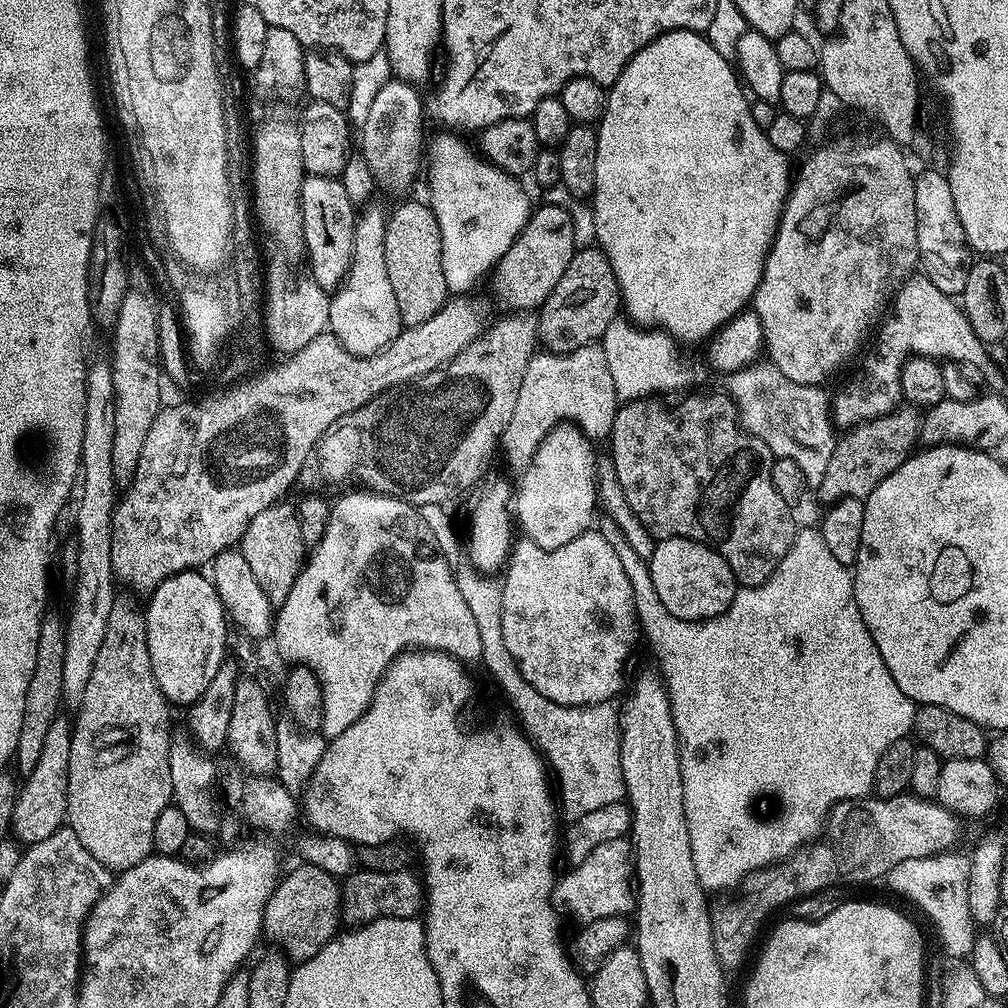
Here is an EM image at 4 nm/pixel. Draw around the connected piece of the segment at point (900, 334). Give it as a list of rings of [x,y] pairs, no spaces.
[[[923,274],[913,275],[905,281],[897,292],[894,307],[875,340],[876,349],[868,357],[863,357],[865,360],[860,373],[834,396],[834,420],[837,425],[855,426],[897,407],[902,400],[900,374],[904,361],[909,356],[943,358],[957,364],[971,362],[973,366],[981,368],[985,385],[989,389],[1000,390],[1004,384],[1003,374],[988,357],[989,349],[977,338],[970,322],[964,316],[963,307],[953,297],[938,290],[938,286],[934,286],[934,282],[930,282]]]

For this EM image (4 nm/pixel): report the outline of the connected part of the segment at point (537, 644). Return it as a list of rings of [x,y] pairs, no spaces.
[[[589,530],[580,537],[567,542],[556,550],[544,550],[534,541],[527,538],[520,538],[515,541],[508,557],[506,571],[502,579],[502,638],[506,642],[506,650],[514,658],[522,678],[538,690],[550,702],[558,702],[567,708],[584,708],[587,704],[601,704],[607,700],[615,701],[621,695],[620,687],[624,684],[624,667],[628,664],[628,655],[632,652],[632,642],[638,632],[638,619],[636,607],[632,605],[632,587],[630,578],[626,578],[626,570],[622,570],[622,562],[618,562],[618,554],[614,554],[614,546],[606,542],[603,531]]]

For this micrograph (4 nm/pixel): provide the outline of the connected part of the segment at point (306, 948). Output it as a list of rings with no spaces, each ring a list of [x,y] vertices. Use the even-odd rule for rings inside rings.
[[[297,863],[292,873],[285,875],[276,886],[276,893],[264,909],[265,937],[274,940],[289,961],[314,958],[331,940],[337,939],[342,925],[342,884],[337,877],[318,870],[313,864]]]

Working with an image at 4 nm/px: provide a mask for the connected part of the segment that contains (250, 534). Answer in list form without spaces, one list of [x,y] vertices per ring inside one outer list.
[[[277,502],[268,506],[246,526],[246,534],[240,539],[238,551],[246,558],[258,586],[262,586],[266,598],[274,606],[286,602],[290,590],[294,590],[294,582],[301,568],[306,563],[306,547],[303,542],[299,516],[295,507],[287,502]]]

